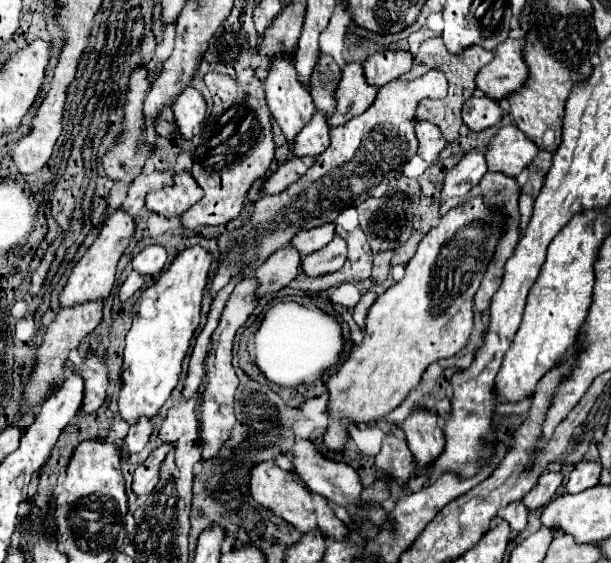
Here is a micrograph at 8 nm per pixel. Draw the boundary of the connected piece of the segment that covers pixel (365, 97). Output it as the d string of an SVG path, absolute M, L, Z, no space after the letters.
M346 63L342 67L342 77L340 83L336 87L336 111L330 115L326 115L326 121L330 127L340 127L346 121L350 121L352 117L364 113L372 101L376 99L376 87L368 85L364 81L364 71L360 63Z

